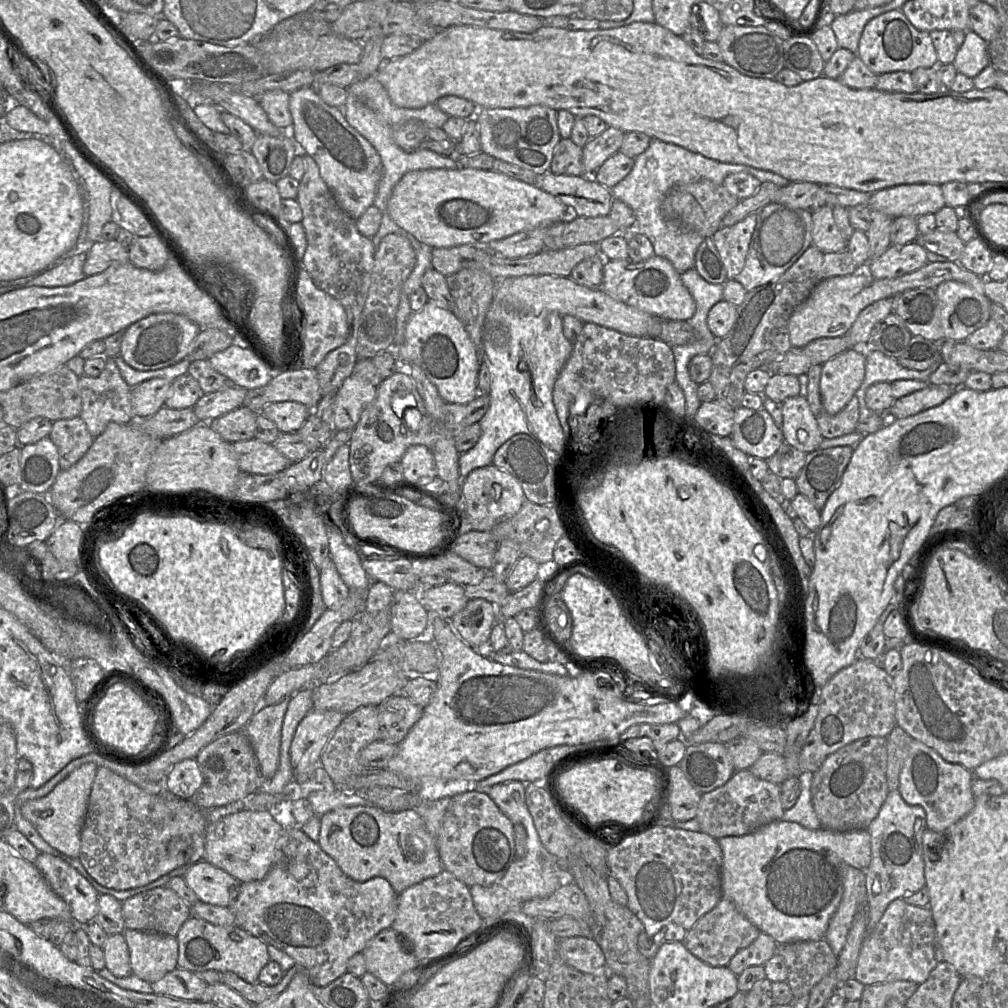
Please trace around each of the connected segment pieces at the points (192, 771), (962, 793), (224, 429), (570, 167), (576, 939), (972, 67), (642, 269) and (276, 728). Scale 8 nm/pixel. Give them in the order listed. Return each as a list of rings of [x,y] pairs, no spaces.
[[[196,758],[176,763],[164,779],[164,787],[177,797],[193,799],[202,784],[202,773]]]
[[[918,740],[910,743],[899,777],[899,792],[909,805],[921,806],[926,813],[927,829],[943,833],[965,817],[975,805],[971,791],[973,771],[945,761],[934,749]]]
[[[241,406],[227,414],[209,421],[209,426],[225,441],[235,443],[253,439],[256,431],[256,417],[260,411]]]
[[[561,138],[554,149],[549,171],[557,175],[581,176],[584,174],[582,155],[583,148],[571,138]]]
[[[574,936],[558,939],[558,953],[567,965],[582,973],[593,973],[605,966],[604,953],[593,938]]]
[[[966,31],[965,40],[953,61],[957,72],[973,78],[989,63],[988,43],[975,32]]]
[[[653,255],[642,262],[604,260],[601,289],[617,301],[651,316],[670,320],[688,320],[696,311],[696,303],[683,285],[681,274],[665,258]]]
[[[289,699],[260,706],[243,730],[253,747],[263,779],[272,778],[279,767],[281,731]]]

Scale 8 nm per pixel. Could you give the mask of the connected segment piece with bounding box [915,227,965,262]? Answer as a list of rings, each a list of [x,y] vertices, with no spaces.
[[[938,227],[929,234],[919,234],[915,242],[919,242],[926,251],[942,255],[952,262],[958,262],[965,245],[956,231]]]

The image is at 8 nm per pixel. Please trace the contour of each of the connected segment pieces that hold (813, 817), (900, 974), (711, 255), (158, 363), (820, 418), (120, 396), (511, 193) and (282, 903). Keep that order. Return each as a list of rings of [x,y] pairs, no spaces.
[[[804,771],[798,778],[801,783],[801,793],[795,805],[784,811],[781,820],[799,823],[803,827],[811,830],[819,829],[822,825],[814,810],[811,799],[811,786],[814,773]]]
[[[902,898],[893,900],[882,918],[867,933],[861,944],[855,979],[863,985],[896,980],[912,981],[918,985],[943,961],[931,909],[908,905]]]
[[[711,237],[702,240],[695,254],[694,269],[707,282],[724,284],[727,280],[725,266]]]
[[[174,313],[151,314],[130,325],[124,332],[120,356],[131,367],[150,371],[174,365],[186,358],[201,328],[187,317]]]
[[[814,364],[808,370],[807,401],[823,438],[832,439],[855,432],[860,417],[859,401],[854,395],[837,414],[828,414],[821,401],[820,377],[822,365]]]
[[[107,358],[105,368],[99,376],[81,376],[78,387],[82,398],[82,410],[79,416],[83,419],[94,438],[105,430],[109,422],[128,424],[134,420],[131,405],[131,387],[123,379],[114,358]]]
[[[459,167],[456,169],[433,168],[406,172],[392,189],[392,193],[387,203],[386,212],[399,227],[412,234],[420,242],[425,243],[432,248],[448,248],[464,244],[488,244],[491,241],[500,240],[518,232],[529,231],[539,226],[550,226],[556,222],[566,221],[571,215],[571,211],[566,204],[556,199],[553,195],[543,190],[537,184],[528,184],[524,181],[517,180],[493,169],[476,169],[464,167]]]
[[[295,827],[284,829],[277,844],[276,860],[268,874],[261,880],[241,883],[238,896],[229,909],[235,916],[234,925],[288,954],[307,969],[313,985],[325,987],[347,972],[352,956],[362,953],[370,940],[392,926],[397,914],[398,895],[383,877],[354,881],[301,827]]]

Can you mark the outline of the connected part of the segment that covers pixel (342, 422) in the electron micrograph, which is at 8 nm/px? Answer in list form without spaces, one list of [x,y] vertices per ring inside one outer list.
[[[351,375],[336,392],[333,402],[333,426],[336,431],[354,429],[362,411],[376,397],[377,387]]]

